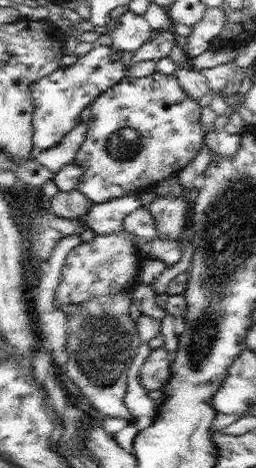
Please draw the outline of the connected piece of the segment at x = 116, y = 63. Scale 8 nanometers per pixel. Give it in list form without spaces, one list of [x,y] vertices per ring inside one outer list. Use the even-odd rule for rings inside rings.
[[[95,44],[87,54],[79,56],[73,64],[61,64],[55,72],[33,82],[29,86],[33,100],[33,152],[41,152],[59,144],[61,138],[65,138],[75,126],[79,126],[79,112],[87,108],[95,98],[99,98],[99,94],[103,94],[107,88],[121,82],[131,64],[133,62],[123,64],[121,52],[113,54],[111,46]]]

